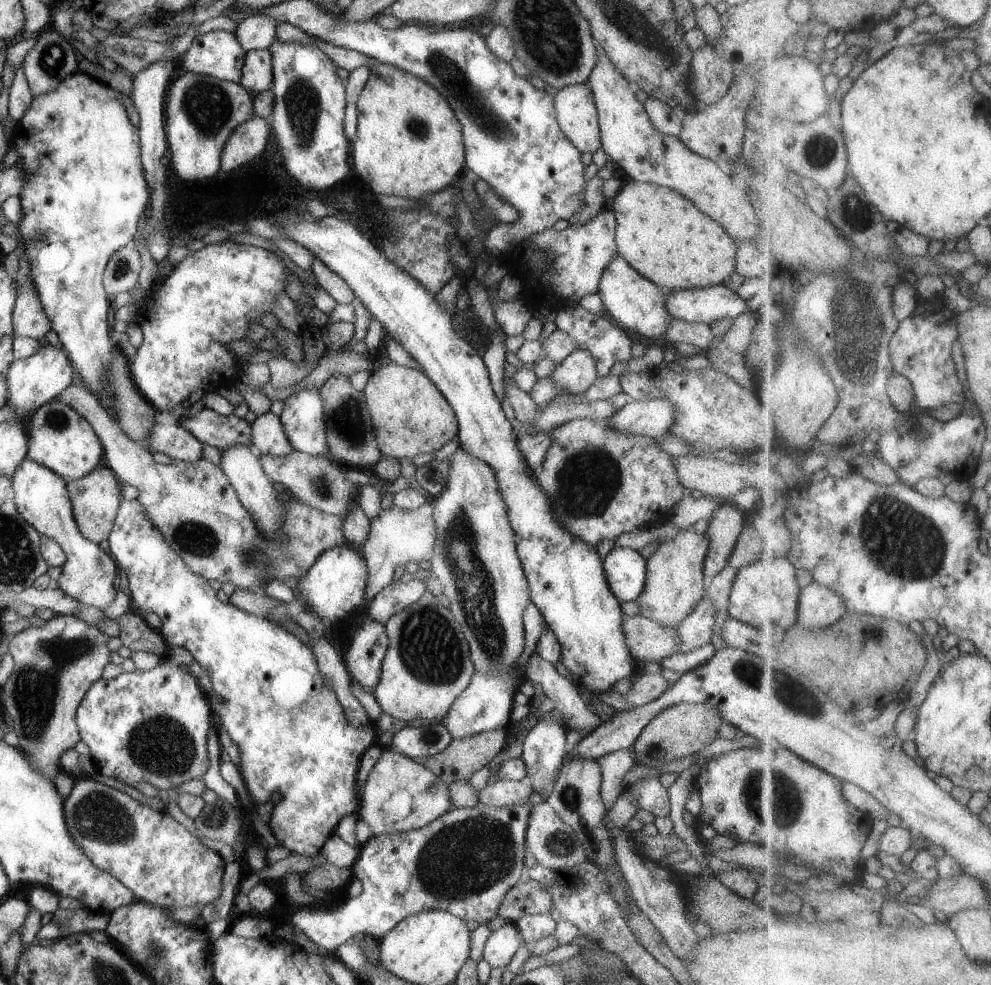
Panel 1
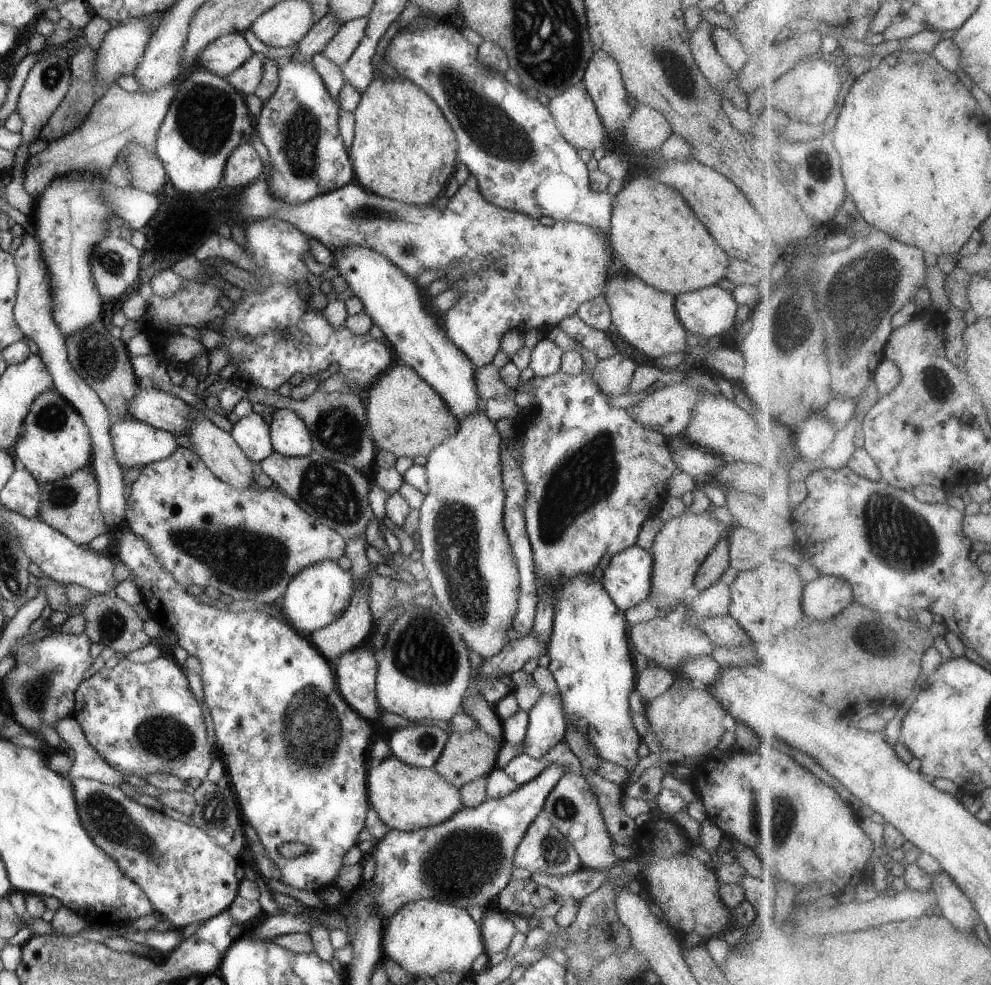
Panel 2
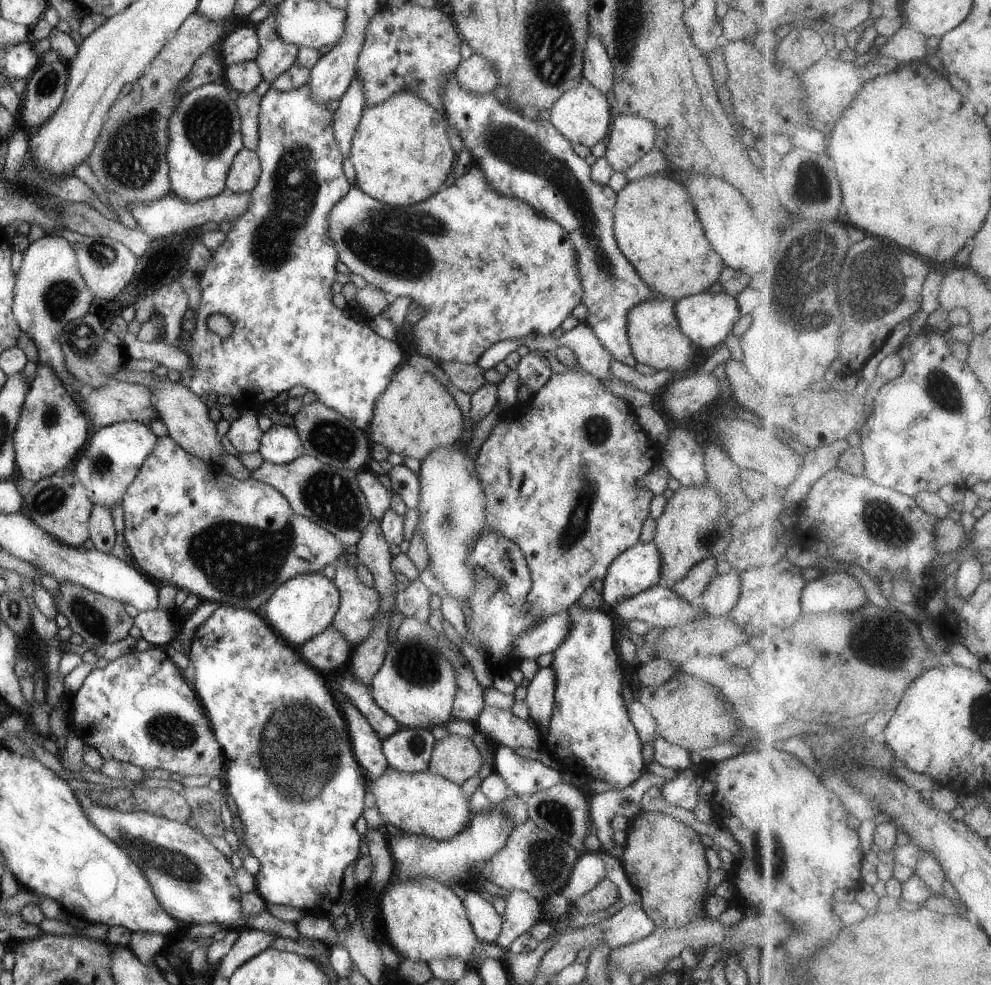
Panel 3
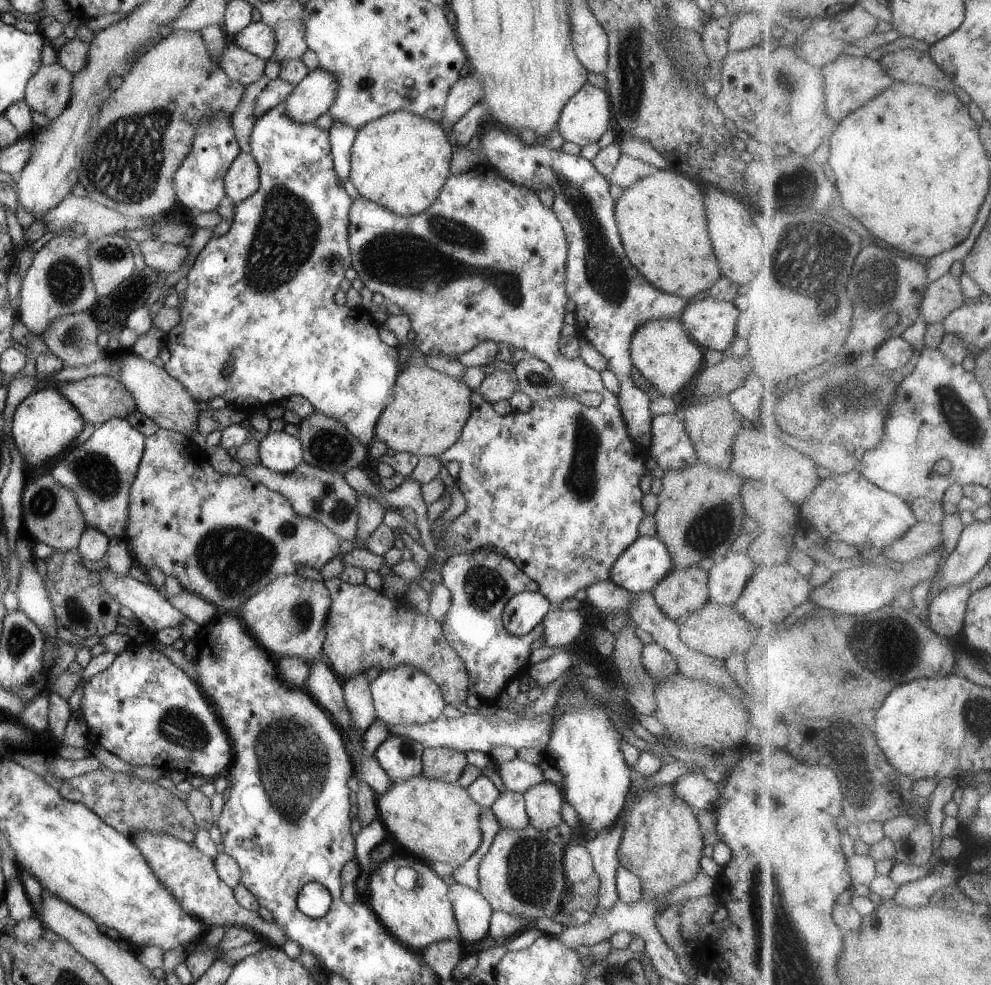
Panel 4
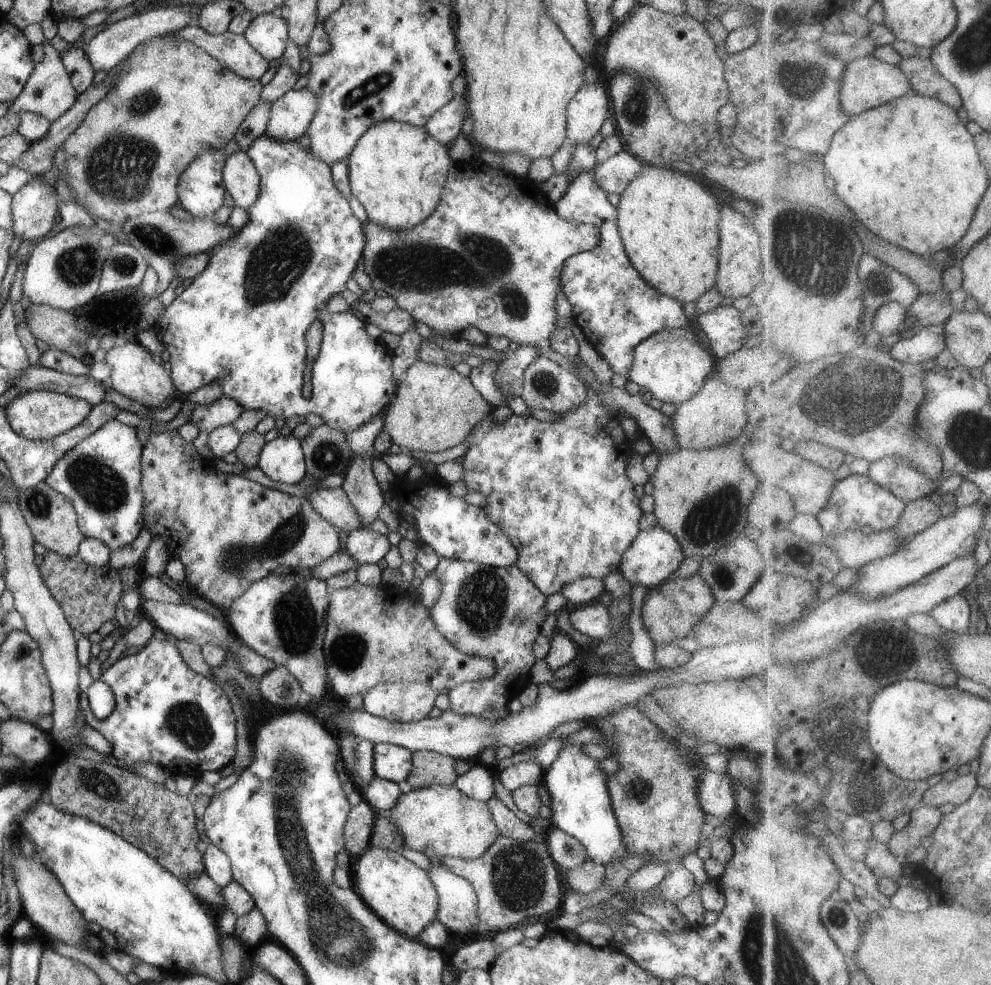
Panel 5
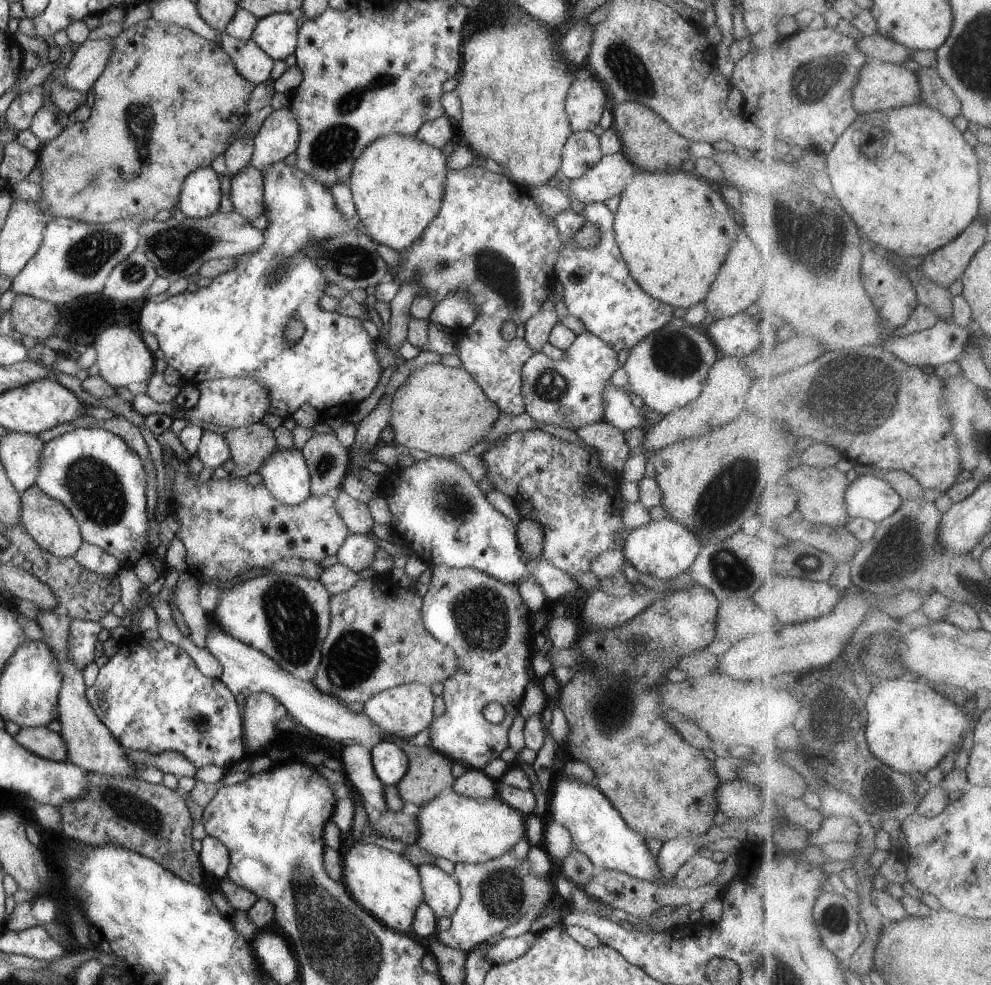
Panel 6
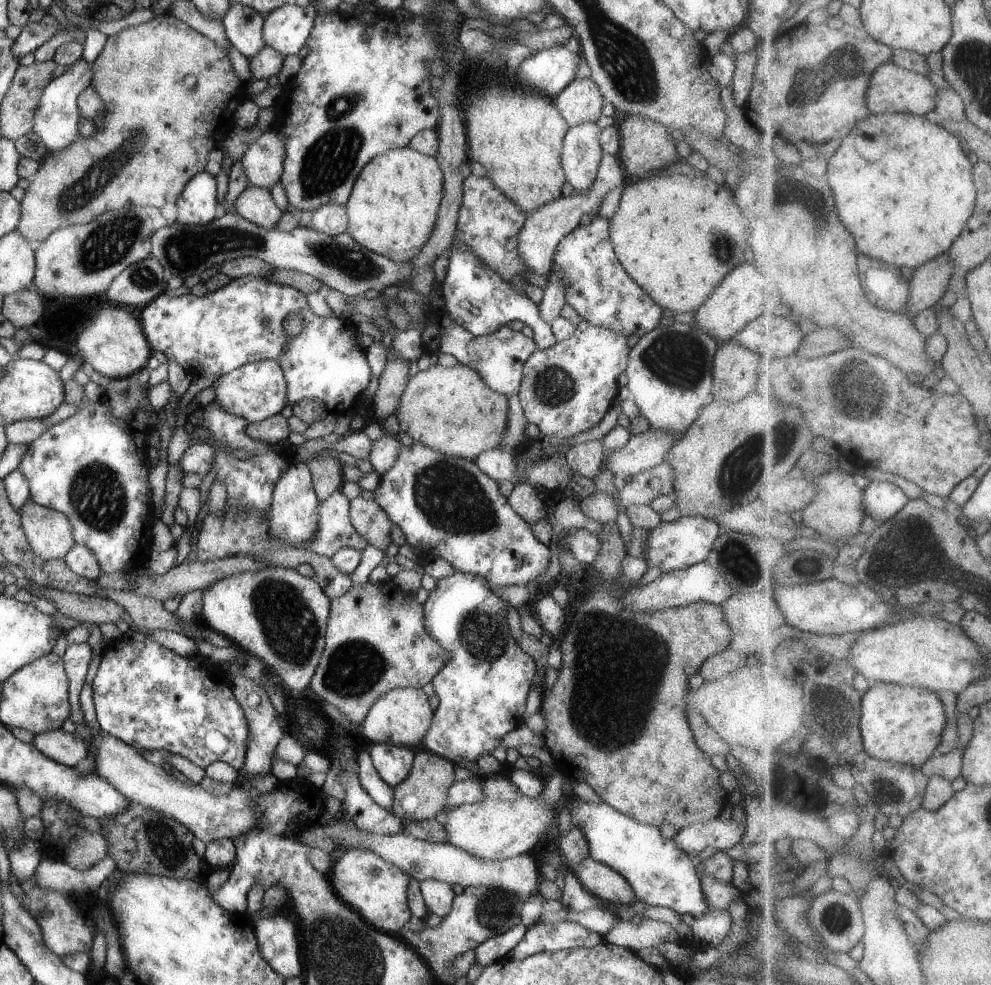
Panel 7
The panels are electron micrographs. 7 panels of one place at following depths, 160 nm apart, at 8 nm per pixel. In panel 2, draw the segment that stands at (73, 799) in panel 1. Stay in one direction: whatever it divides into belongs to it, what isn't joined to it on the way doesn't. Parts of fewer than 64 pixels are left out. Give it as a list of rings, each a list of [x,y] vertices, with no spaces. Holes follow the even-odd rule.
[[[84,777],[72,780],[71,785],[77,813],[94,844],[140,886],[155,910],[170,919],[174,928],[206,922],[228,909],[237,897],[239,880],[234,872],[240,860],[220,848],[203,830],[139,804],[119,786]]]

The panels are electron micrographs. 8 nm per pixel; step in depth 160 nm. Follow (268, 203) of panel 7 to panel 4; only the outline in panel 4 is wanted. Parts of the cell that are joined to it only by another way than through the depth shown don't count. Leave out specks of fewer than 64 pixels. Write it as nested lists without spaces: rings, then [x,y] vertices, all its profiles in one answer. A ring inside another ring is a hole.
[[[240,153],[228,168],[224,177],[225,193],[234,204],[240,204],[252,196],[259,187],[259,168],[250,153]]]

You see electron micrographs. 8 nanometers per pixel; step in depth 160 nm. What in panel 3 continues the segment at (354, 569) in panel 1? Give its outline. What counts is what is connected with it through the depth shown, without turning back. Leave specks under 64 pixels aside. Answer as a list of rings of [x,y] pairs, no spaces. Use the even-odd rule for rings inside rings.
[[[302,573],[287,579],[258,610],[267,623],[289,645],[298,649],[333,622],[340,604],[340,591],[332,579],[322,573]]]

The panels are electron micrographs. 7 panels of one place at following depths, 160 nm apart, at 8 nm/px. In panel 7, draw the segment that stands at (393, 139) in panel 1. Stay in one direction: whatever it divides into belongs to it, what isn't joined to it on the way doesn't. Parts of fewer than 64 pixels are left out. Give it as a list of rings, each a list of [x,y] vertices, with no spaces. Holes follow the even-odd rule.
[[[410,145],[386,151],[365,164],[345,202],[348,231],[362,246],[397,263],[412,260],[432,236],[443,199],[444,179],[436,157],[422,154]]]

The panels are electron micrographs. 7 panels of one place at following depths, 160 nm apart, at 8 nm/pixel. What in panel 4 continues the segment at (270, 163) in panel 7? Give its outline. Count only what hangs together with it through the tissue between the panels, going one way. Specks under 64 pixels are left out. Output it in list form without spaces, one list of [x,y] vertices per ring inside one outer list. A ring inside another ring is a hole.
[[[325,68],[310,71],[283,102],[288,116],[299,123],[314,123],[334,104],[339,84]]]

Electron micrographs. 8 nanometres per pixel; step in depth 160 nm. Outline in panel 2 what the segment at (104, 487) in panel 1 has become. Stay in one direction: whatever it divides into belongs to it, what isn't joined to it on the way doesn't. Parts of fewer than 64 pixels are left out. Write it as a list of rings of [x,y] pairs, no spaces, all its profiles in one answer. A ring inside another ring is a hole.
[[[83,468],[69,477],[39,485],[40,520],[65,534],[72,542],[88,547],[96,536],[108,532],[107,522],[100,510],[98,481],[90,468]]]

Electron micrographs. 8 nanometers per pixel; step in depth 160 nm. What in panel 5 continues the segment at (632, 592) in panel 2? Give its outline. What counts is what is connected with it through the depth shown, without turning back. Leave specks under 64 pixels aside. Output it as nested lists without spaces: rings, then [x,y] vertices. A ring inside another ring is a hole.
[[[657,524],[653,529],[640,531],[622,555],[617,569],[632,586],[642,584],[646,589],[651,589],[667,581],[685,558],[676,538]]]

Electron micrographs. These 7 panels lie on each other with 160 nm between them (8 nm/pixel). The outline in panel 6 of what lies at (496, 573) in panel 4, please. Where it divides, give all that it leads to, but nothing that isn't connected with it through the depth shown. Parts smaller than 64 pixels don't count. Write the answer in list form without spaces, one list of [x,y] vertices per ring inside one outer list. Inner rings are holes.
[[[434,565],[430,570],[430,586],[426,596],[422,598],[422,624],[434,639],[452,648],[458,658],[458,672],[444,680],[442,698],[446,703],[446,712],[442,716],[435,716],[430,724],[430,740],[427,745],[453,763],[462,764],[467,769],[484,770],[491,761],[498,759],[501,753],[509,748],[510,728],[516,716],[520,714],[526,686],[530,682],[528,666],[535,651],[533,617],[518,592],[517,584],[500,582],[474,568]],[[492,702],[502,704],[506,710],[504,720],[498,724],[490,724],[484,718],[484,706]]]

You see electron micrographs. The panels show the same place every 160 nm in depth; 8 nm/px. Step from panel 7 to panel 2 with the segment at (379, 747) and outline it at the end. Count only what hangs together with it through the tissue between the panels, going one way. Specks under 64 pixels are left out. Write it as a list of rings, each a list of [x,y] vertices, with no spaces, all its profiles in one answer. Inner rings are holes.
[[[410,724],[392,731],[390,754],[413,767],[428,768],[440,758],[449,734],[437,726]]]

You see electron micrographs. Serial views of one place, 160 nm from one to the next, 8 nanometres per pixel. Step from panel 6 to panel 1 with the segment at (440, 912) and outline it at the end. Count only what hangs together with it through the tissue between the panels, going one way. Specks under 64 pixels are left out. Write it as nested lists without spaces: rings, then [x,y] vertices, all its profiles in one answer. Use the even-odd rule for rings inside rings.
[[[506,922],[500,928],[491,932],[485,942],[482,956],[492,969],[504,969],[520,948],[520,931],[513,923]]]

